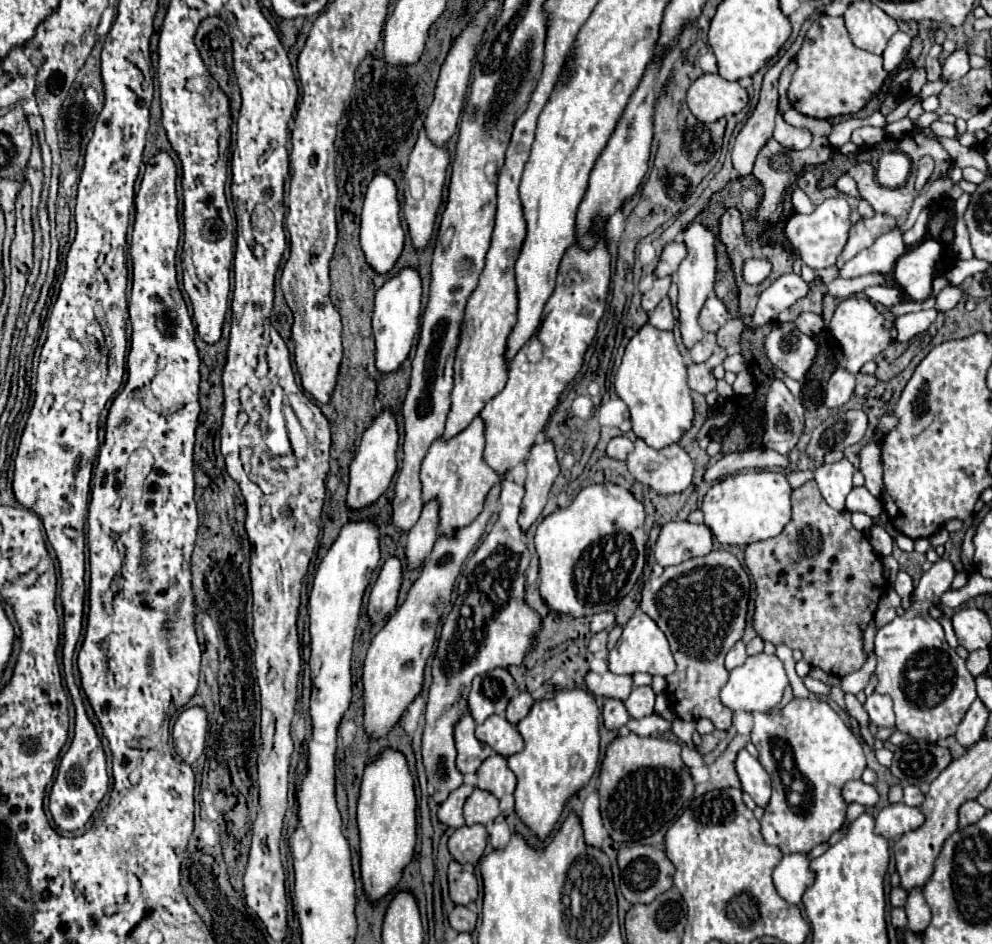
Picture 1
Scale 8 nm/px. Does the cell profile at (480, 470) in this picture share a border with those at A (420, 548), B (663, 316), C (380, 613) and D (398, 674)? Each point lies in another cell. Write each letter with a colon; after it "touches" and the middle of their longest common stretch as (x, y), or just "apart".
A: touches (438, 513)
B: apart
C: apart
D: touches (474, 519)

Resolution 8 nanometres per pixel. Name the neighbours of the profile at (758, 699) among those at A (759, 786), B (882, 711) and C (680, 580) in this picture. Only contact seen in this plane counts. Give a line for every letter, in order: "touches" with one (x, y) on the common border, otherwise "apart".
A: apart
B: apart
C: touches (720, 697)

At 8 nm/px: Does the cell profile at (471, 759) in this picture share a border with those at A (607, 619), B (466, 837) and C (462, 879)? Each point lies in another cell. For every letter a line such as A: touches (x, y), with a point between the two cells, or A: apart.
A: apart
B: apart
C: apart

